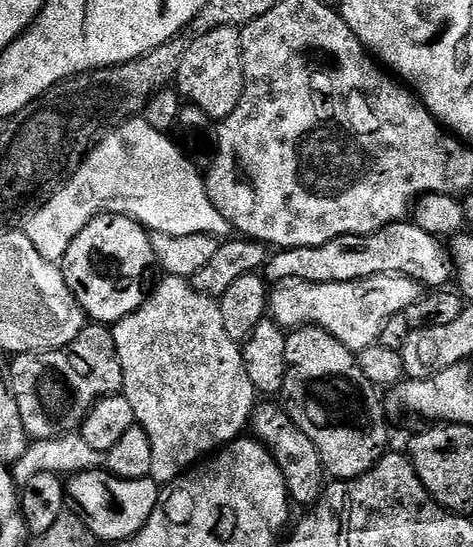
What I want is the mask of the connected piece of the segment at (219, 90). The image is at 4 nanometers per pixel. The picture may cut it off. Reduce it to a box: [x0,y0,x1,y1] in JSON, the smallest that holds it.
[174,28,243,122]

